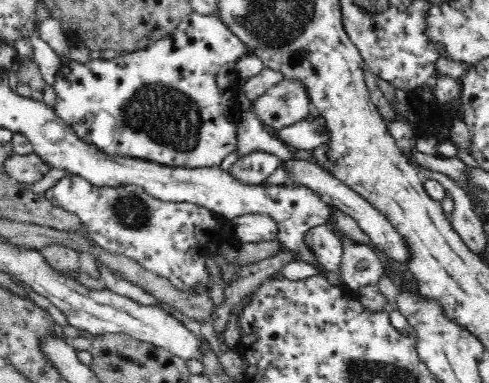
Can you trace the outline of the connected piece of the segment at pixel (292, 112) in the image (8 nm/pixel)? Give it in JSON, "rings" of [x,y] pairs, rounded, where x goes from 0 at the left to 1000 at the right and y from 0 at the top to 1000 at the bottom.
{"rings":[[[585,206],[548,230],[513,274],[517,300],[556,345],[620,313],[634,285],[620,227]]]}

